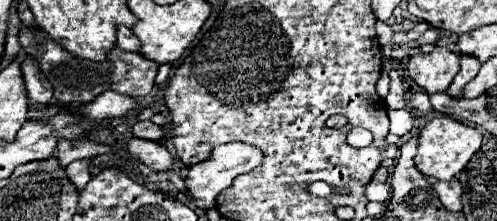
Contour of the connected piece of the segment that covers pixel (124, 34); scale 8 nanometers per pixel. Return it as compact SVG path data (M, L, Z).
M118 26L118 42L116 42L116 46L126 50L126 52L140 52L140 40L126 26Z

